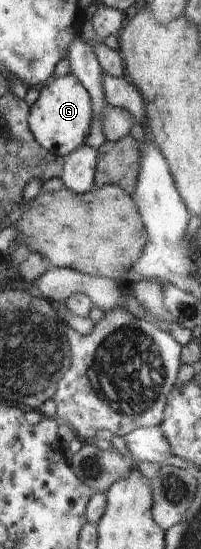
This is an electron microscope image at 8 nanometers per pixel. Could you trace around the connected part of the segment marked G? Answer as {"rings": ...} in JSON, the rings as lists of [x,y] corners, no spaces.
{"rings":[[[74,75],[54,78],[50,85],[42,88],[36,103],[29,107],[27,121],[34,140],[41,147],[51,154],[65,158],[74,149],[85,145],[90,135],[94,121],[90,93]]]}

